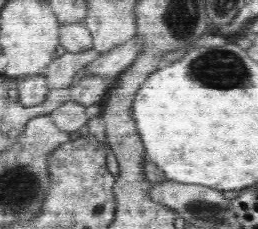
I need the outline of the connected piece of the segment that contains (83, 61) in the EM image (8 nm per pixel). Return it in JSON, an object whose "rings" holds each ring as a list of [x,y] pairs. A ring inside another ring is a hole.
{"rings":[[[91,48],[79,53],[65,52],[62,56],[55,57],[43,73],[47,78],[49,90],[59,90],[73,85],[73,78],[77,71],[95,61],[99,56],[101,53]]]}

